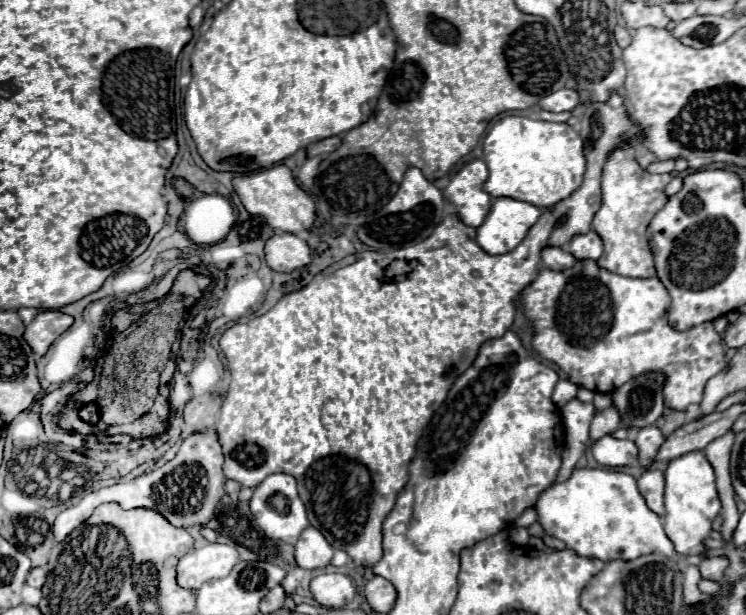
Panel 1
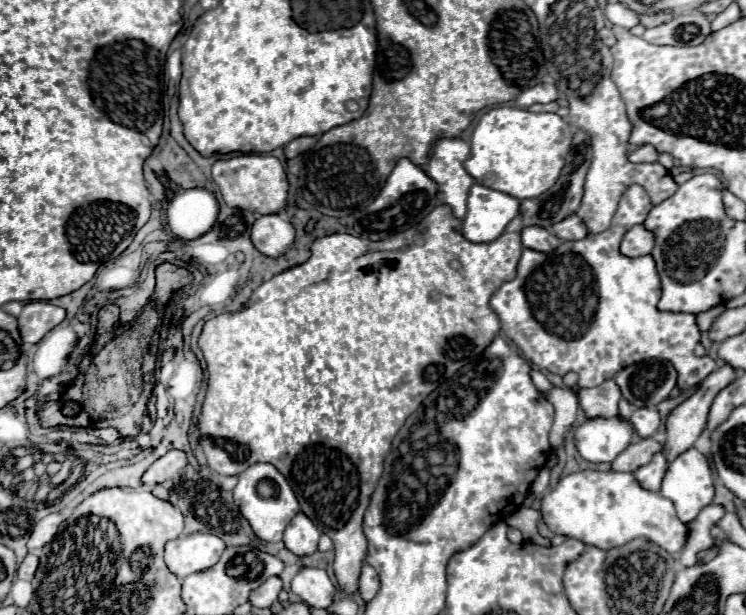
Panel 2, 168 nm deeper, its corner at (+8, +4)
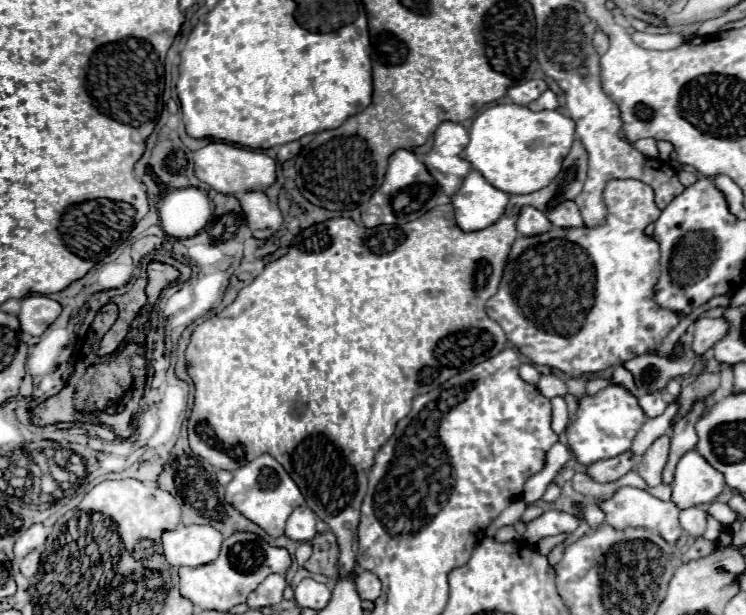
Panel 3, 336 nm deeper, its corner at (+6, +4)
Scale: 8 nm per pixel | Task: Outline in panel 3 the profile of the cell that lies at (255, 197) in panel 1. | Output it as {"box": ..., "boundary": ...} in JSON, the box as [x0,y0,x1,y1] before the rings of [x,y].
{"box":[194,141,276,195],"boundary":[[[212,141],[194,151],[194,175],[214,191],[220,191],[224,195],[238,195],[246,193],[248,189],[264,189],[272,185],[276,181],[276,161],[260,151]]]}

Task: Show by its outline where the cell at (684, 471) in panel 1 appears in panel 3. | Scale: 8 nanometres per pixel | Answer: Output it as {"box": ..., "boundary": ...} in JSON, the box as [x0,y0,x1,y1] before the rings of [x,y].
{"box":[672,451,724,507],"boundary":[[[688,451],[676,465],[672,501],[680,507],[712,503],[724,489],[724,475],[716,471],[700,453]]]}

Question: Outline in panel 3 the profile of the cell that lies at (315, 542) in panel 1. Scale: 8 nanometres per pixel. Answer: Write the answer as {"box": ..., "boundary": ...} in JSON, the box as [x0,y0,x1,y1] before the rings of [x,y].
{"box":[286,507,316,541],"boundary":[[[296,507],[286,521],[286,535],[294,541],[312,541],[316,535],[316,513],[310,507]]]}

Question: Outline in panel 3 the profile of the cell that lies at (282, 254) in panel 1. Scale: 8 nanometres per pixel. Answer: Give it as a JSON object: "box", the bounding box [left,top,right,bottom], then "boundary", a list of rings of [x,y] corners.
{"box":[238,191,282,239],"boundary":[[[246,191],[238,195],[238,201],[246,213],[248,227],[256,239],[272,237],[282,225],[280,209],[264,195],[264,191]]]}

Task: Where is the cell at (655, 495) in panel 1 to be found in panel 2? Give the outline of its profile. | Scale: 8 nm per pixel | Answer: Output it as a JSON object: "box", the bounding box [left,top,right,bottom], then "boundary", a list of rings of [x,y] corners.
{"box":[634,453,668,493],"boundary":[[[656,453],[648,465],[642,465],[640,469],[634,471],[634,477],[642,489],[658,493],[662,477],[666,473],[666,467],[668,467],[668,461],[666,461],[664,453]]]}

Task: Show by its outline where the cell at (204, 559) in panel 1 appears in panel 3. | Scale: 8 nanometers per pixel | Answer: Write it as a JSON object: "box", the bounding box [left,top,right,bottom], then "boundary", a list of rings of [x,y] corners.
{"box":[162,525,222,567],"boundary":[[[180,525],[162,533],[164,555],[172,567],[198,567],[214,561],[222,539],[212,525]]]}

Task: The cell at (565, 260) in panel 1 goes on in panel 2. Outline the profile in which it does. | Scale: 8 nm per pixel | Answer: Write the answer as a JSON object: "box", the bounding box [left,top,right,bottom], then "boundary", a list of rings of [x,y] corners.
{"box":[522,227,560,253],"boundary":[[[526,227],[522,231],[522,245],[540,253],[552,253],[554,249],[558,249],[560,239],[554,237],[554,233],[550,233],[548,229],[542,227]]]}

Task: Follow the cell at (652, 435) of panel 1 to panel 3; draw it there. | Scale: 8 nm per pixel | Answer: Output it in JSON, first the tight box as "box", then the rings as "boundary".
{"box":[640,391,666,417],"boundary":[[[662,391],[646,393],[644,397],[640,397],[640,407],[644,409],[644,413],[646,413],[648,417],[658,417],[658,415],[662,415],[664,409],[666,409],[666,401],[664,401]]]}

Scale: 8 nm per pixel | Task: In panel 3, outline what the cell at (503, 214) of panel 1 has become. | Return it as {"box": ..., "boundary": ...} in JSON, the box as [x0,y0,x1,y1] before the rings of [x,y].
{"box":[450,169,508,231],"boundary":[[[476,169],[464,177],[460,189],[450,197],[456,223],[464,231],[486,229],[492,221],[500,219],[506,203],[508,195],[490,185]]]}

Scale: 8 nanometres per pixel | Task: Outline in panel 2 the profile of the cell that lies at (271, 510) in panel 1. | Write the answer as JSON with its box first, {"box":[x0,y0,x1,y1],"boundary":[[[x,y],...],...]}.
{"box":[234,463,300,541],"boundary":[[[258,463],[248,467],[244,473],[238,475],[238,485],[234,487],[234,503],[238,505],[240,513],[248,519],[252,531],[262,541],[282,541],[282,533],[286,525],[298,515],[300,507],[296,495],[284,475],[270,463]]]}

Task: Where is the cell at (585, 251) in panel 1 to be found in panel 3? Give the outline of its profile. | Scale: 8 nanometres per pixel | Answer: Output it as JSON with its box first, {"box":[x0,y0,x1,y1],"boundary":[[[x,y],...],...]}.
{"box":[548,201,584,227],"boundary":[[[562,201],[560,205],[556,205],[548,213],[548,219],[556,227],[580,227],[580,225],[584,225],[580,209],[576,207],[574,201]]]}

